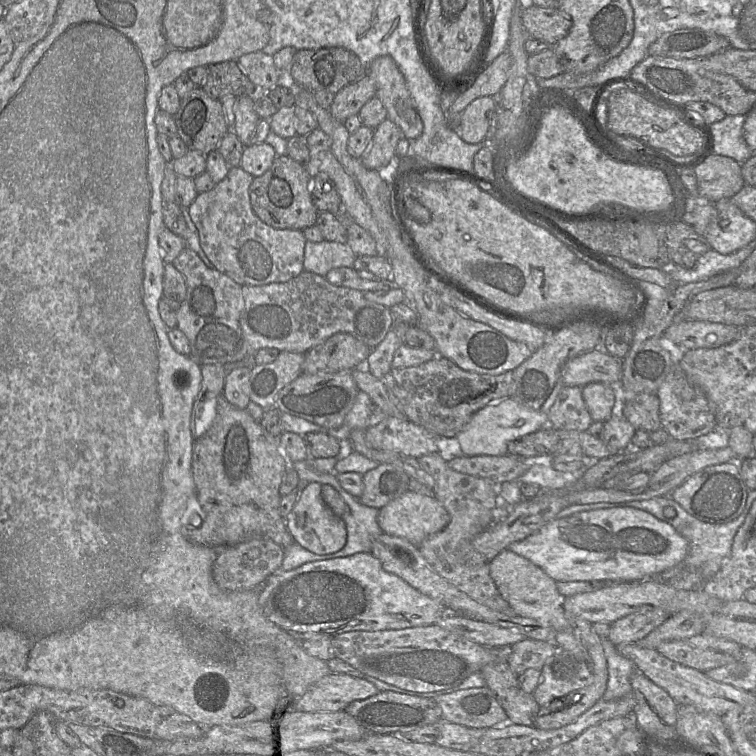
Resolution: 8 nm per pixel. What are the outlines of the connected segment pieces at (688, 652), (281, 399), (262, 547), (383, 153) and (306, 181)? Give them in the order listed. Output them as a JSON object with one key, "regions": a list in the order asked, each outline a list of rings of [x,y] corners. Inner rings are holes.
{"regions":[[[[703,632],[688,638],[662,642],[656,650],[675,662],[705,672],[733,662],[741,648],[735,641]]],[[[352,370],[338,372],[301,373],[276,396],[275,407],[281,413],[303,418],[325,428],[337,428],[351,410],[359,389],[353,379]]],[[[257,537],[218,550],[212,575],[217,585],[225,591],[256,589],[266,579],[281,569],[284,549],[267,537]]],[[[385,119],[374,129],[371,144],[360,158],[362,164],[367,169],[388,172],[396,161],[396,145],[401,138],[401,129]]],[[[287,155],[276,156],[264,174],[253,178],[249,187],[249,198],[256,216],[275,229],[302,231],[316,224],[319,211],[311,197],[310,172]]]]}

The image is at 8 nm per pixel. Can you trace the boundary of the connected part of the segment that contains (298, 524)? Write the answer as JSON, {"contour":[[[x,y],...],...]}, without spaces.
{"contour":[[[311,482],[299,494],[296,503],[286,518],[286,528],[294,542],[304,549],[318,554],[325,555],[340,551],[347,542],[347,530],[343,519],[324,502],[321,495],[322,485],[318,482]]]}

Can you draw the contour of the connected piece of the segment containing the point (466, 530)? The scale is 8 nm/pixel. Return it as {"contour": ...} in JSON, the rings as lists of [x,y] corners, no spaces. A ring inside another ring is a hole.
{"contour":[[[439,453],[427,454],[418,458],[418,461],[435,480],[431,494],[450,516],[449,524],[443,530],[427,537],[418,546],[421,554],[435,572],[475,601],[493,610],[514,615],[515,612],[500,595],[490,575],[489,563],[472,546],[473,538],[493,523],[493,509],[499,504],[498,485],[489,479],[451,469]]]}

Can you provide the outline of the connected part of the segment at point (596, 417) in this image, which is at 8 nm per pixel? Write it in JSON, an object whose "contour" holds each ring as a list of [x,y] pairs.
{"contour":[[[594,382],[582,387],[582,396],[587,409],[594,422],[605,422],[611,416],[617,414],[617,392],[615,399],[615,385]]]}

